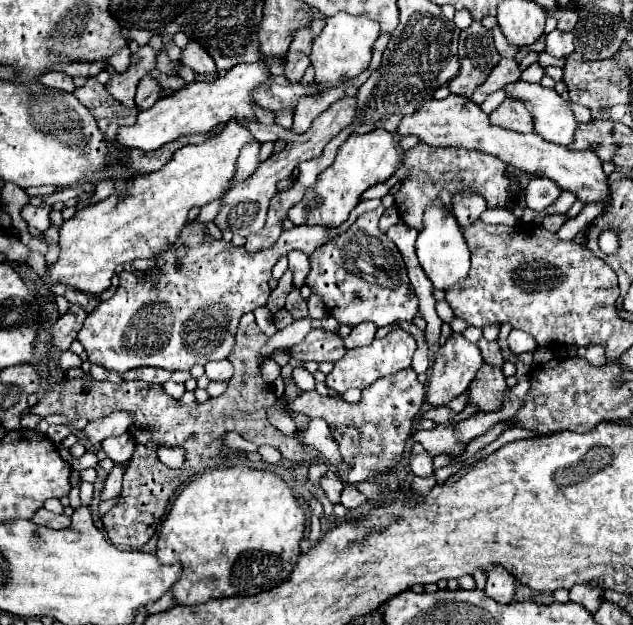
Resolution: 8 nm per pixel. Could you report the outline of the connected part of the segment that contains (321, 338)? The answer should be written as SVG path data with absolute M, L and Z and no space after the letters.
M312 329L302 343L290 347L290 357L300 361L338 361L346 353L342 339L324 329Z

